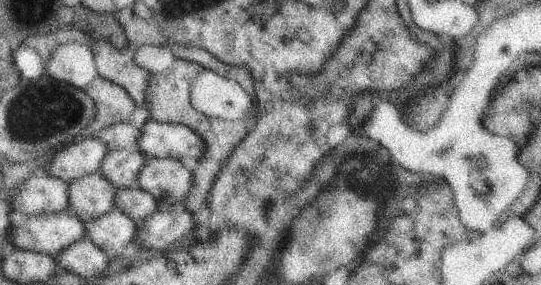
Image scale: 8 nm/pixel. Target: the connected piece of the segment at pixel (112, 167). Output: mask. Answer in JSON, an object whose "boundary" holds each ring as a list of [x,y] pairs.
{"boundary":[[[115,148],[108,151],[96,173],[106,181],[110,181],[117,189],[136,188],[138,173],[146,165],[146,159],[147,157],[134,148]]]}

